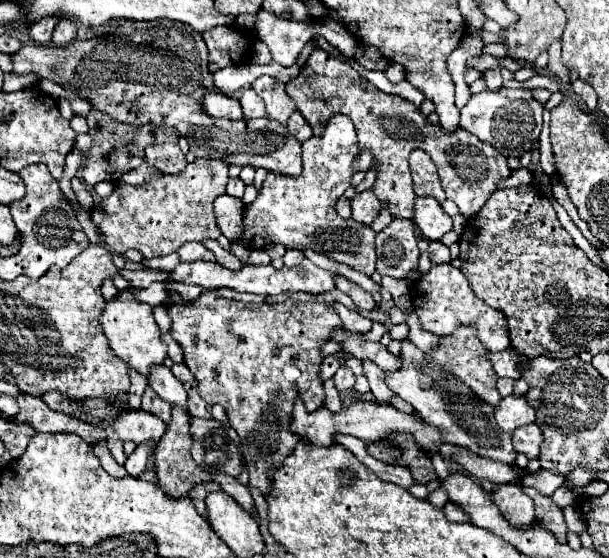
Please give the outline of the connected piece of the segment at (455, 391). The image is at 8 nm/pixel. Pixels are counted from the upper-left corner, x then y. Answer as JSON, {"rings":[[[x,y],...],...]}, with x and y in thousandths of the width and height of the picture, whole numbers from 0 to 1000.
{"rings":[[[673,609],[660,613],[657,642],[660,642],[660,659],[634,670],[634,692],[660,717],[677,724],[680,735],[693,742],[700,760],[719,767],[732,796],[752,796],[778,814],[821,828],[847,824],[847,806],[841,803],[837,778],[818,774],[811,753],[811,731],[805,724],[788,720],[788,713],[778,710],[772,695],[749,688],[749,681],[736,681],[729,667],[716,667],[716,659],[703,659],[703,652],[696,652],[696,631],[683,624]]]}

